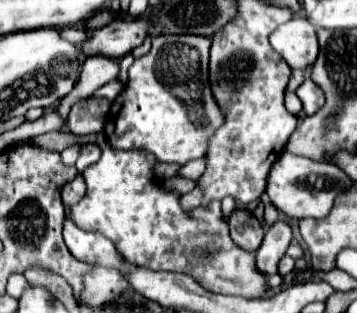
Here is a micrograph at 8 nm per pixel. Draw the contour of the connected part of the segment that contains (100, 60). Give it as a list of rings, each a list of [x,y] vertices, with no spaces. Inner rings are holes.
[[[92,56],[88,58],[84,64],[82,64],[82,70],[80,70],[80,78],[78,78],[78,84],[74,86],[74,90],[64,96],[60,100],[60,114],[62,118],[66,120],[66,114],[70,110],[72,104],[76,104],[78,100],[84,100],[88,96],[94,94],[94,90],[98,90],[100,86],[116,80],[120,74],[120,64],[112,58],[106,58],[106,56]]]

